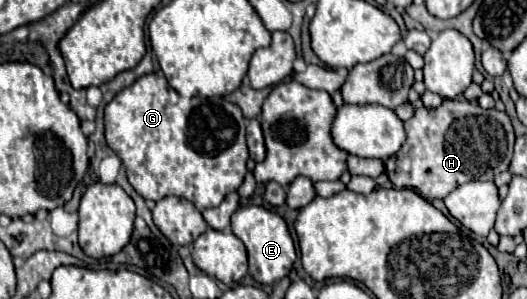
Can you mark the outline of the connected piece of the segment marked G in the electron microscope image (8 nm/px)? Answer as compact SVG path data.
M150 73L150 75L144 75L140 77L132 87L120 91L108 105L106 105L106 111L104 111L104 125L106 125L106 143L108 147L122 159L124 167L126 167L126 175L128 175L128 181L130 185L136 189L138 195L142 195L144 199L154 199L154 201L160 201L168 195L176 195L176 197L182 197L182 199L188 199L190 203L196 205L198 211L204 211L204 209L210 209L210 207L216 207L220 205L220 201L232 193L232 191L238 191L238 187L242 185L244 181L244 175L246 175L246 161L248 161L248 147L246 147L246 137L244 137L244 127L246 127L246 119L240 111L238 105L234 103L228 103L226 99L222 97L210 97L210 99L204 99L204 97L196 97L196 99L182 99L166 81L166 77L160 77L156 73Z

